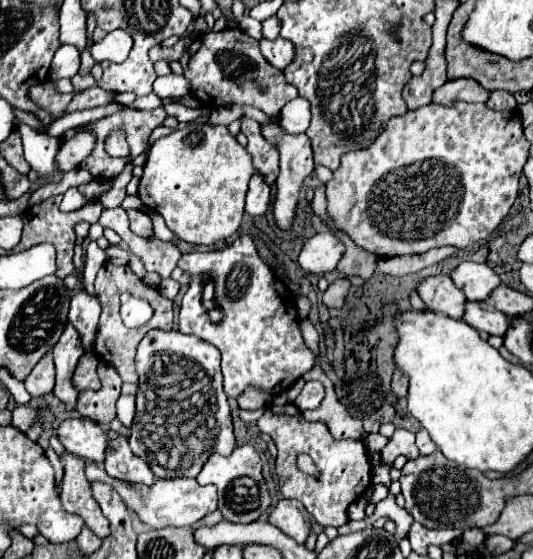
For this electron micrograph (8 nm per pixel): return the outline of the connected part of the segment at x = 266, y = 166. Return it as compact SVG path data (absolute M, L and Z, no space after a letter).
M241 117L241 133L247 135L247 153L253 159L253 165L257 167L257 171L265 177L265 181L269 185L275 183L277 175L279 175L279 155L277 155L277 147L273 147L267 139L263 139L261 133L261 125L249 117Z

